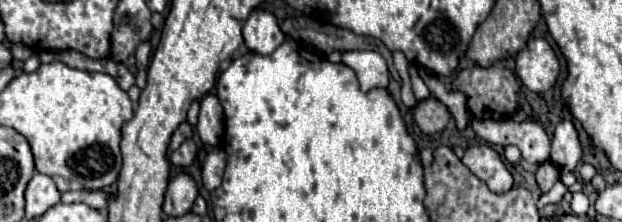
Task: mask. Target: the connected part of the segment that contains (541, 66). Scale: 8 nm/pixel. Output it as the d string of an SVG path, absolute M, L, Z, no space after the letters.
M530 39L516 55L514 73L534 93L548 91L560 73L558 59L544 39Z

